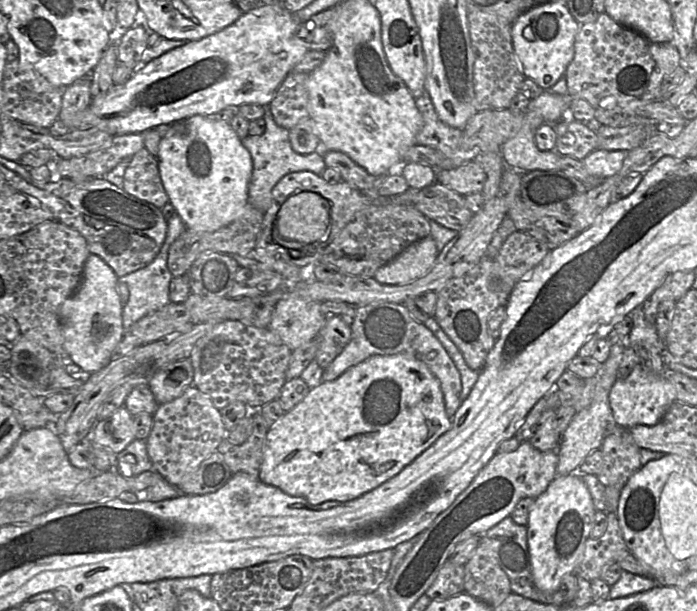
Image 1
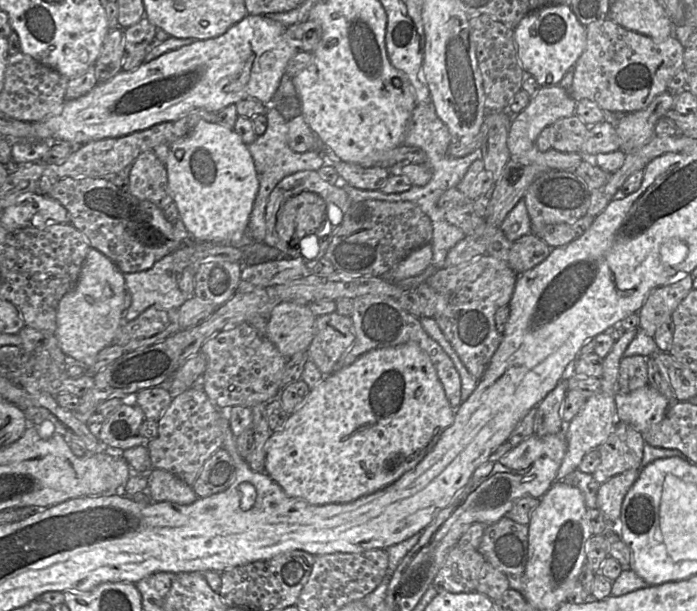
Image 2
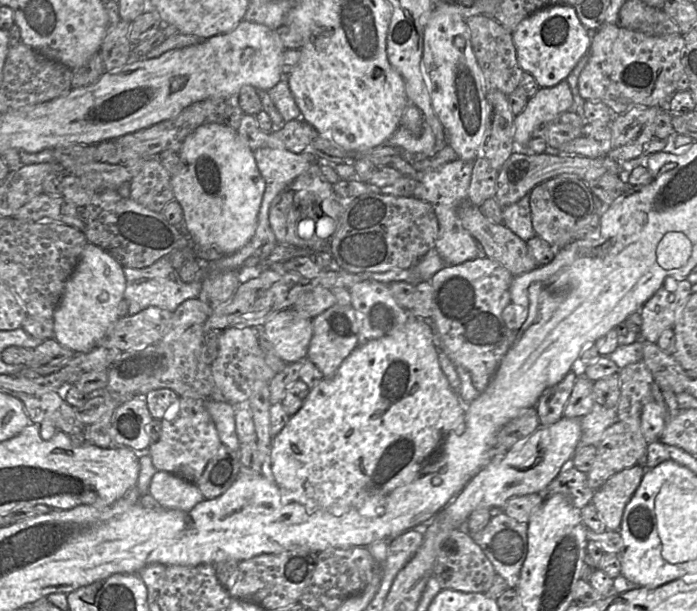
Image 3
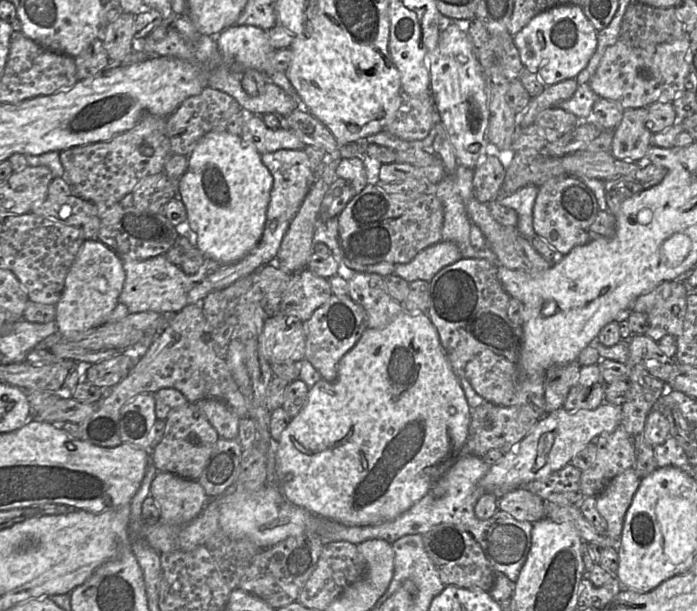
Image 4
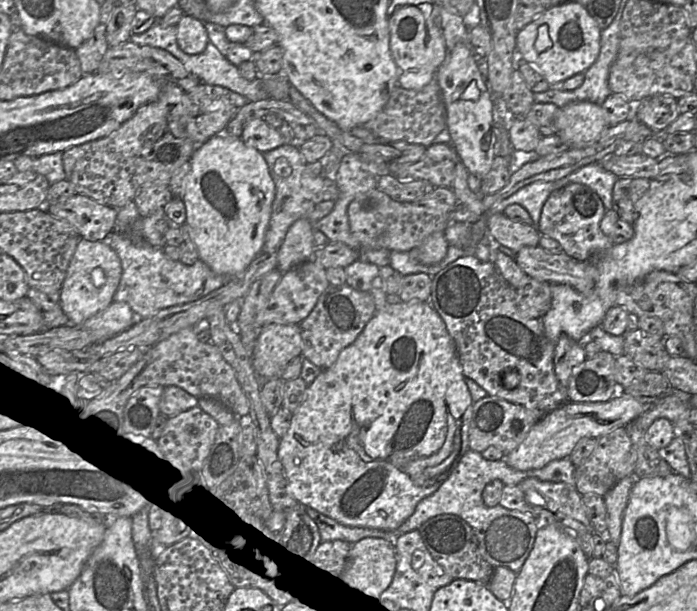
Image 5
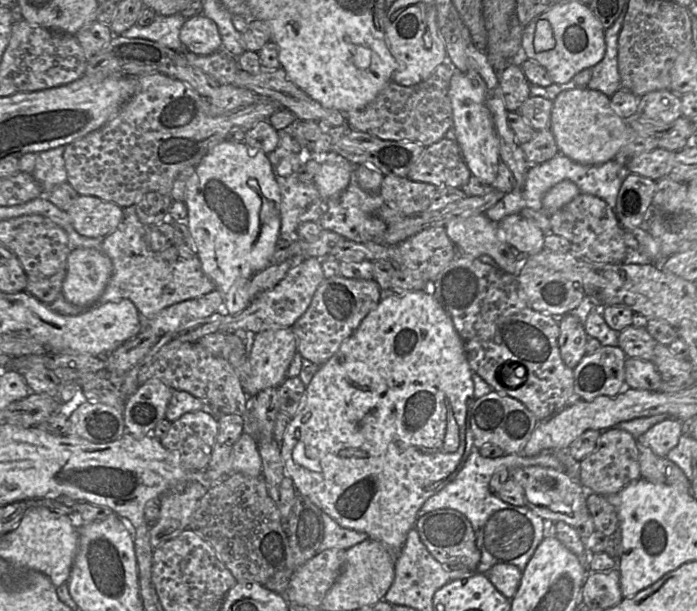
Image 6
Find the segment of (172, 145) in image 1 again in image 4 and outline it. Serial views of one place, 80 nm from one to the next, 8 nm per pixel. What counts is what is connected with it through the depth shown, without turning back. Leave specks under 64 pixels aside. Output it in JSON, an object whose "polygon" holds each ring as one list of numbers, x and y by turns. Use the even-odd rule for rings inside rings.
{"polygon":[[227,130,204,135,188,154,187,170,177,187,177,197,187,212,187,223,195,234,196,247,205,258,231,264,243,259,259,242,266,222,273,177,255,146]]}

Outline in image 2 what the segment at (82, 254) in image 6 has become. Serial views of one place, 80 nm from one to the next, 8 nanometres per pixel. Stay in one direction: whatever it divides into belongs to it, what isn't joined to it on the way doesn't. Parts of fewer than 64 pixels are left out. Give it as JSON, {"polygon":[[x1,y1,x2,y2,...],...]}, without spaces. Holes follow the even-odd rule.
{"polygon":[[90,247,75,286,58,303,55,336,67,358,90,367,98,353,113,343,123,323,124,273,99,250]]}

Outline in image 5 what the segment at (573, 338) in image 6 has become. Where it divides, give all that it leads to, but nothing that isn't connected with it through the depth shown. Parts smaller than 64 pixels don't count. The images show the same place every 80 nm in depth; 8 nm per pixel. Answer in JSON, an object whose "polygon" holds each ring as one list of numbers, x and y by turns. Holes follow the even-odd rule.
{"polygon":[[567,335,555,342,553,357,554,372,559,382,567,386,573,369,586,359,583,342,577,342]]}

